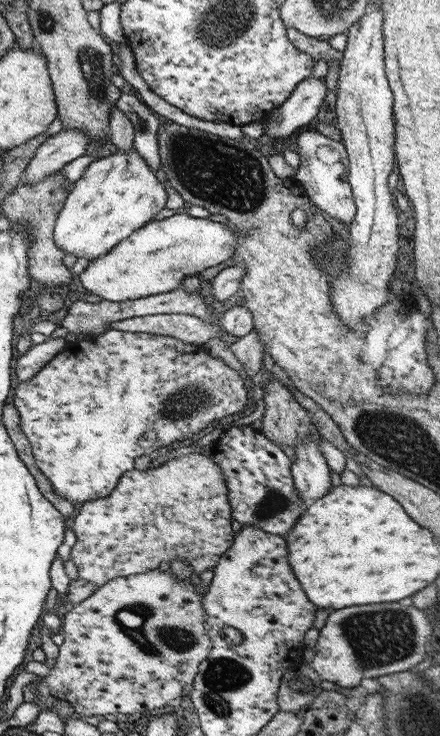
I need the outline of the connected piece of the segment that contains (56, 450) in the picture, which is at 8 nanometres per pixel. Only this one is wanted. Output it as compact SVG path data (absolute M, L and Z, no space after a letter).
M109 330L97 337L85 338L66 344L63 352L54 356L46 366L44 366L34 378L19 382L16 386L16 398L12 405L20 414L20 428L24 436L31 444L33 457L37 468L46 476L48 482L52 484L52 490L56 496L66 498L75 504L84 504L96 498L106 498L110 496L112 490L118 486L122 475L132 471L138 456L143 454L155 455L155 452L165 451L176 445L180 445L182 440L188 440L202 430L209 430L213 420L221 420L224 416L230 416L240 412L247 403L248 392L242 377L226 365L223 360L212 358L208 352L200 346L182 343L176 338L159 336L144 332L124 332Z

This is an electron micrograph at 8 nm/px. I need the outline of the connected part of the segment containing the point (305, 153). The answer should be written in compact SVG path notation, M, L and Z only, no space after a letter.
M308 127L300 132L297 145L300 166L296 172L296 180L322 213L326 212L333 218L340 220L345 224L345 228L350 227L356 214L356 204L349 183L349 158L345 144Z

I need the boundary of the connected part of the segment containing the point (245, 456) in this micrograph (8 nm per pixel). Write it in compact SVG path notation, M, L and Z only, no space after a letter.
M251 425L234 426L223 430L214 444L210 445L206 456L212 457L221 467L229 488L228 501L232 507L232 517L242 526L254 526L272 535L282 536L285 532L289 532L296 519L302 516L302 499L298 495L298 489L294 487L290 458L276 443L272 443L264 436L261 430L254 429Z

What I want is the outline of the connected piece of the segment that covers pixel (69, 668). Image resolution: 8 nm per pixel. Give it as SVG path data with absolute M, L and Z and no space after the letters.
M159 568L156 570L148 570L144 574L132 574L120 578L114 578L110 582L106 582L104 586L98 587L90 597L82 600L71 612L61 613L62 624L60 634L64 636L64 642L59 646L59 655L56 658L54 667L50 669L50 673L42 677L42 681L38 684L38 699L36 704L40 706L41 712L54 708L58 712L58 716L62 720L82 720L87 716L106 716L106 714L126 714L131 718L140 718L140 714L154 710L155 708L171 707L176 705L180 698L184 695L190 694L194 686L194 677L198 673L200 663L206 659L210 647L212 647L212 640L208 638L206 629L206 619L204 610L204 594L200 590L198 580L195 578L178 582L172 576L172 570L161 571Z

